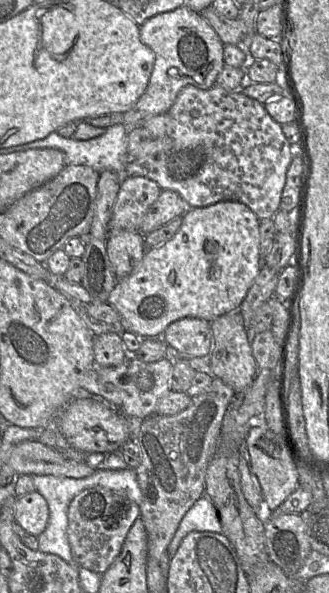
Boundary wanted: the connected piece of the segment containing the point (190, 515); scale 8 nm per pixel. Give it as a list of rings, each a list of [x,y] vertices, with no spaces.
[[[202,496],[187,511],[168,545],[168,560],[174,557],[182,540],[193,531],[223,533],[218,512],[207,496]]]

